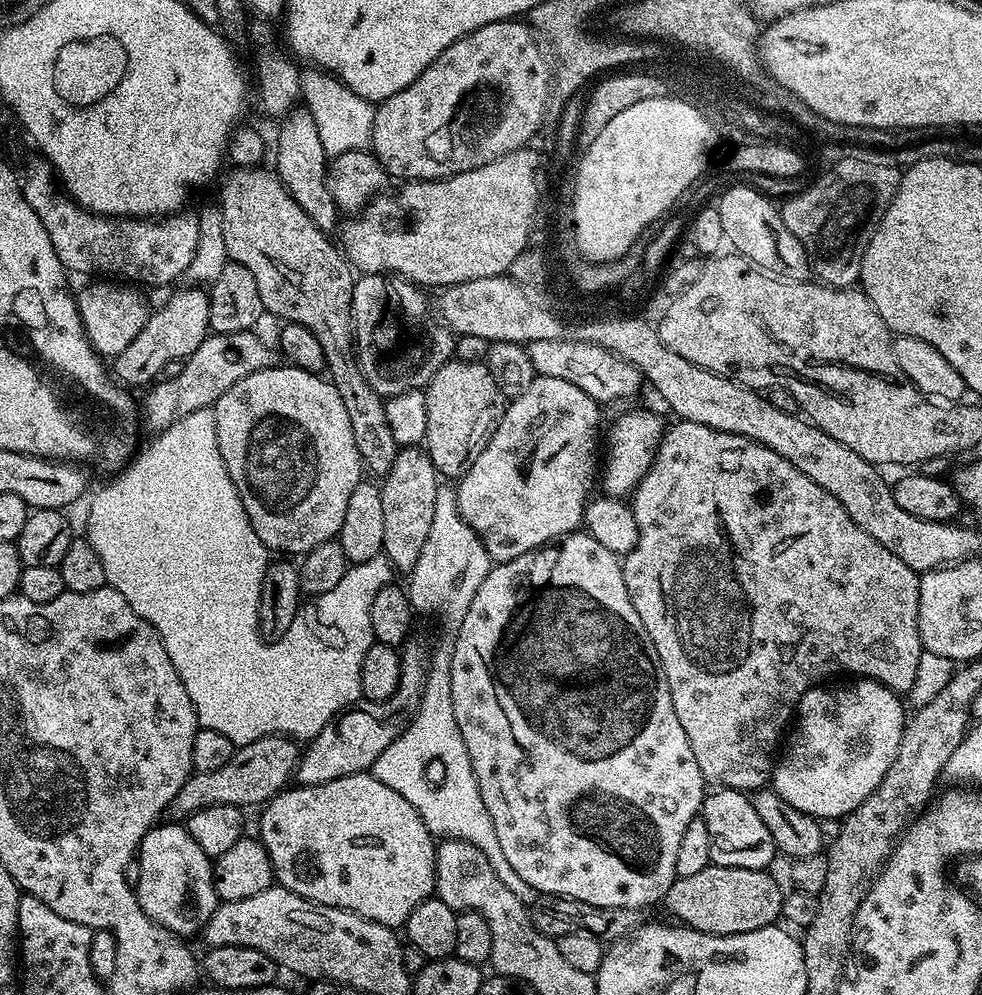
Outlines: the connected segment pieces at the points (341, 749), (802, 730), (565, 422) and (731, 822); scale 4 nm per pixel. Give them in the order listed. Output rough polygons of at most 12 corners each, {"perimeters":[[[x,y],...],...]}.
{"perimeters":[[[430,648],[399,649],[389,700],[345,710],[307,741],[297,785],[368,772],[408,727],[424,693]],[[876,680],[813,686],[772,791],[839,821],[890,770],[906,704]],[[538,375],[455,485],[505,564],[583,525],[600,408]],[[737,788],[704,798],[710,858],[767,869],[778,856],[766,822]]]}

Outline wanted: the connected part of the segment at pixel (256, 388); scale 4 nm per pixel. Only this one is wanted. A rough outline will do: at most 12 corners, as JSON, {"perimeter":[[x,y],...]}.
{"perimeter":[[258,370],[216,400],[258,538],[339,537],[362,479],[331,379]]}

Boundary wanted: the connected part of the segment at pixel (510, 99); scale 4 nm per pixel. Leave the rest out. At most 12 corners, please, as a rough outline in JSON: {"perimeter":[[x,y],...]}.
{"perimeter":[[519,19],[379,101],[370,151],[444,180],[532,132],[547,73]]}

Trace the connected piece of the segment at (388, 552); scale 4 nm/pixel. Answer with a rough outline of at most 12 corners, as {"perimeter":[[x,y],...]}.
{"perimeter":[[397,451],[380,490],[382,554],[411,572],[434,523],[439,475]]}

